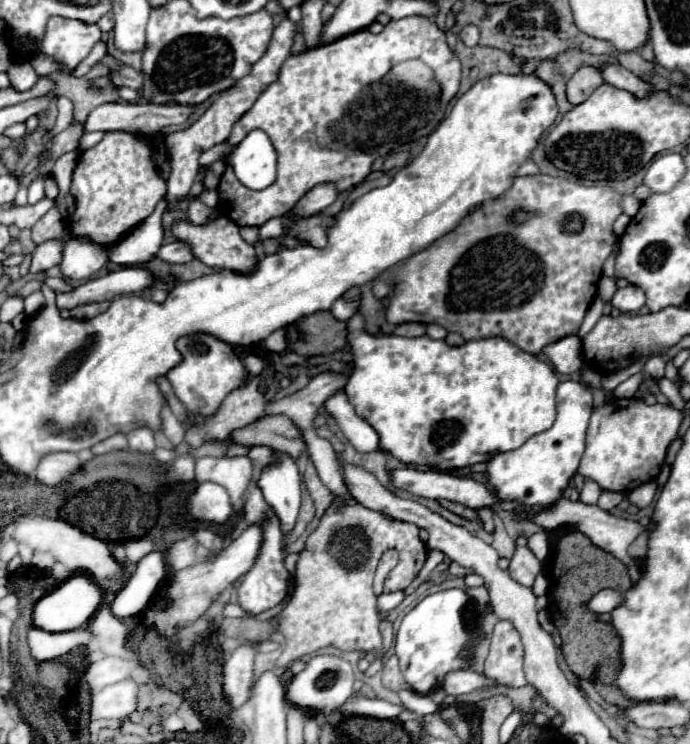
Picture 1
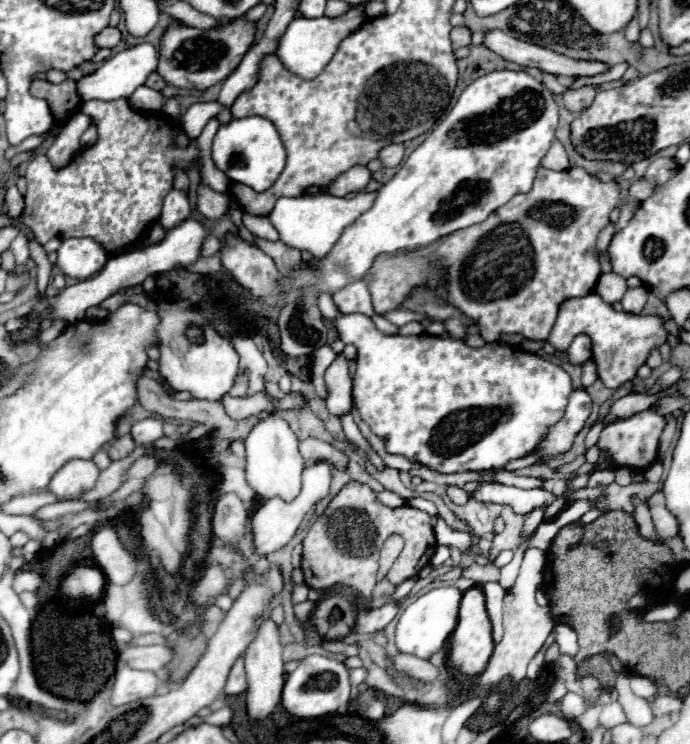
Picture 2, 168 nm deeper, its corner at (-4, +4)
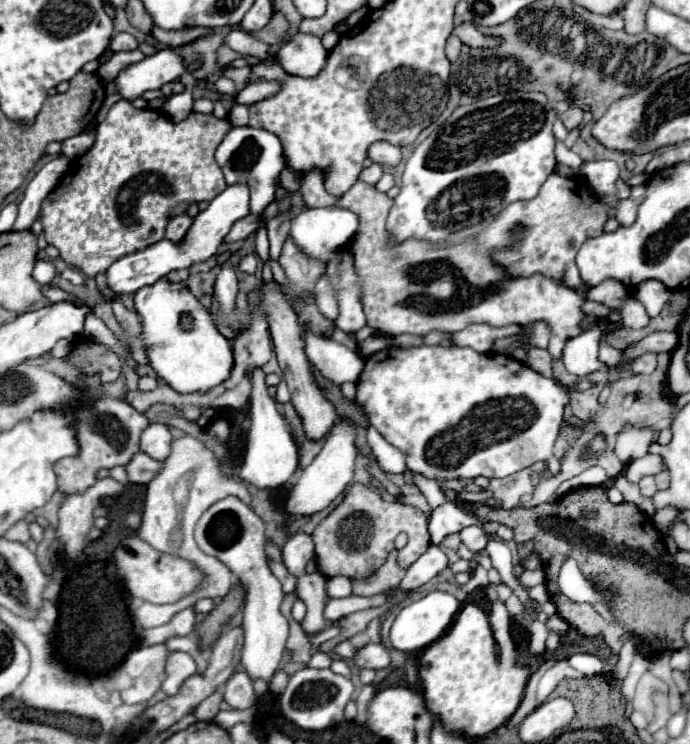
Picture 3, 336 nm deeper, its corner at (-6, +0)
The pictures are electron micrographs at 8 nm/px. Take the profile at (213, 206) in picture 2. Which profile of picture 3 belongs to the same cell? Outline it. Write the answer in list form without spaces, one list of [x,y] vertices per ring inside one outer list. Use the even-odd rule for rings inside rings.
[[[120,99],[96,127],[94,145],[70,163],[62,183],[42,203],[38,219],[42,221],[48,245],[54,245],[66,263],[94,277],[96,273],[104,273],[118,257],[160,241],[166,221],[174,217],[174,213],[184,213],[190,203],[212,201],[226,189],[222,169],[218,169],[214,161],[214,149],[230,127],[228,119],[216,119],[214,115],[196,111],[180,123],[172,123],[160,111],[136,109],[130,101]]]

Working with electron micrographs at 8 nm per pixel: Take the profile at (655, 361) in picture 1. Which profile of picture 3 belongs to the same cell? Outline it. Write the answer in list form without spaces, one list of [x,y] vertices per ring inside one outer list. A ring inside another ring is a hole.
[[[644,353],[630,365],[630,369],[634,373],[652,373],[656,369],[656,363],[658,363],[658,355],[656,353]]]

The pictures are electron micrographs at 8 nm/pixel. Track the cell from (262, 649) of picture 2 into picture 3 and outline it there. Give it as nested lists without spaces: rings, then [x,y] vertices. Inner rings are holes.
[[[226,497],[218,503],[214,503],[198,521],[196,525],[196,541],[200,545],[200,549],[212,557],[218,557],[224,565],[230,567],[230,571],[238,577],[242,589],[246,591],[244,597],[244,647],[242,647],[242,667],[246,669],[246,673],[250,675],[252,681],[256,679],[264,679],[264,681],[272,681],[274,673],[280,667],[280,659],[282,653],[286,649],[286,641],[288,641],[288,621],[284,619],[284,615],[280,613],[280,603],[284,599],[282,587],[278,583],[278,579],[272,575],[268,563],[266,563],[266,555],[264,555],[264,545],[266,545],[266,537],[264,537],[264,523],[262,519],[238,497]]]

